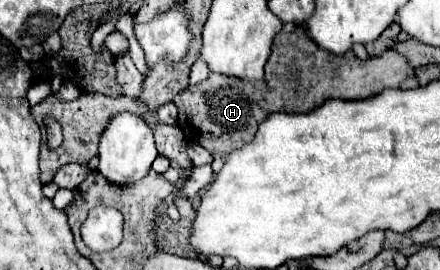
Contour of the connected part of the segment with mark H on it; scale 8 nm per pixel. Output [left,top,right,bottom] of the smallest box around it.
[174,23,408,157]

